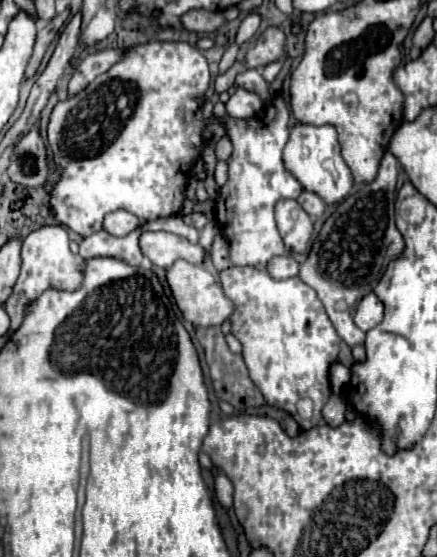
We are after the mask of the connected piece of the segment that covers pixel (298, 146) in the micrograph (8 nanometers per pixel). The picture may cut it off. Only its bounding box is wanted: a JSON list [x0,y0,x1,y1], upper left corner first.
[282,124,354,204]

